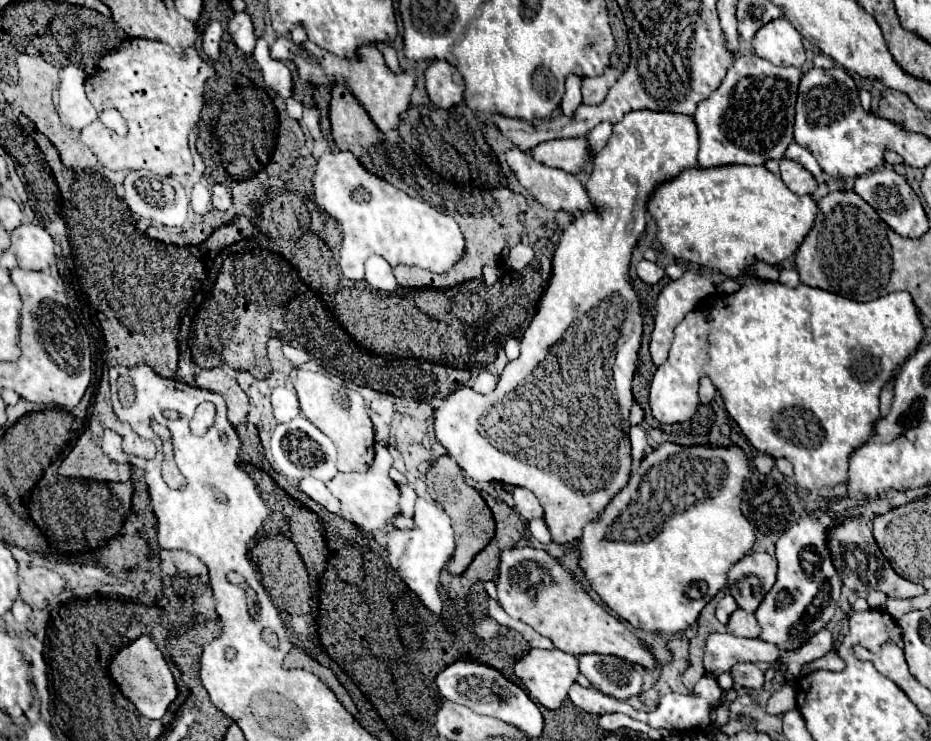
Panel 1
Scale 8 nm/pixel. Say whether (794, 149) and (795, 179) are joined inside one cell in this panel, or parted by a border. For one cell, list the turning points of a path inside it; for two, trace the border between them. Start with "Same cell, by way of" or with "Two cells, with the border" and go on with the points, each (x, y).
Two cells, with the border (784, 157), (787, 157), (791, 160), (795, 160), (795, 162), (799, 162), (799, 164), (802, 164), (814, 177), (818, 179)

